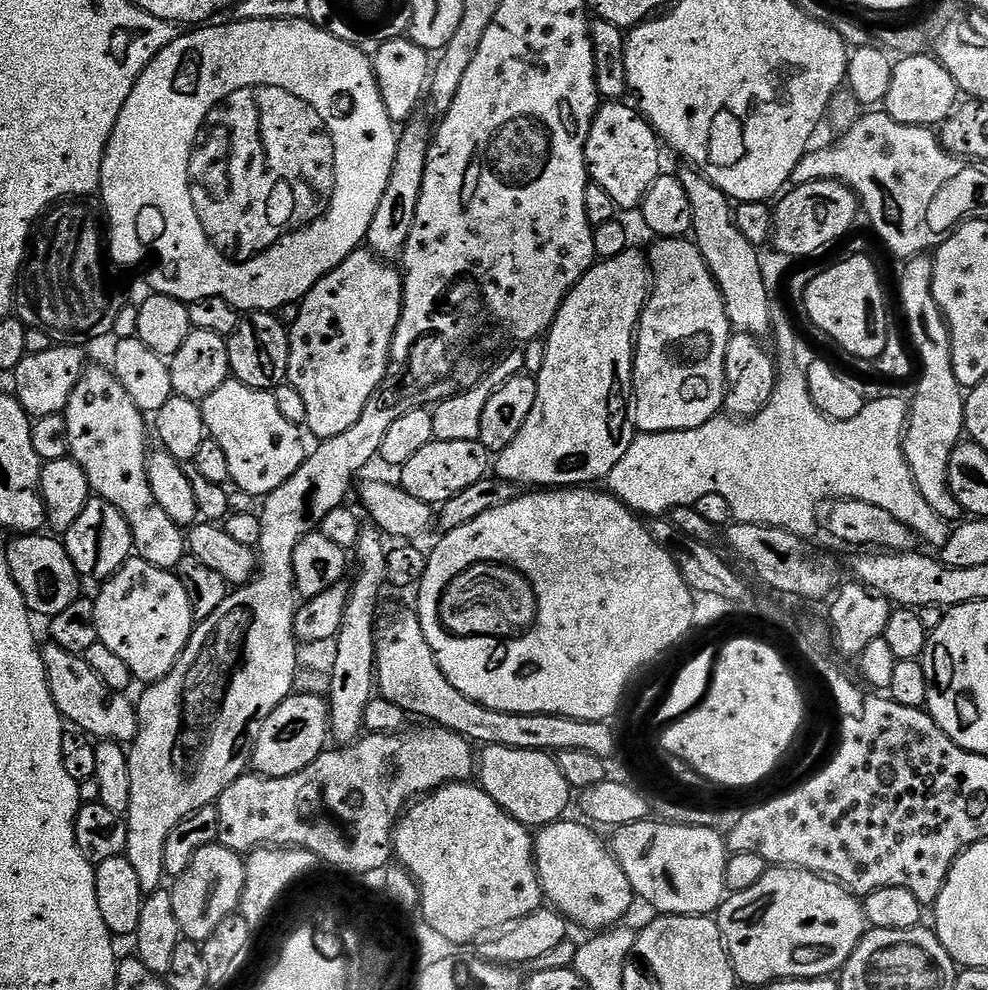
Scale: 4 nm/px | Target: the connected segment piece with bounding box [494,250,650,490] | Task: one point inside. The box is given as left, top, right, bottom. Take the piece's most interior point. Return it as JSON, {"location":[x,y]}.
{"location":[581,424]}

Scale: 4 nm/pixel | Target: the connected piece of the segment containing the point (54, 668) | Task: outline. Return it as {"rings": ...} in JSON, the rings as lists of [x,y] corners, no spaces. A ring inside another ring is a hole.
{"rings":[[[48,642],[43,645],[44,669],[50,686],[50,694],[61,716],[69,725],[100,742],[115,742],[131,745],[140,729],[140,714],[135,703],[127,700],[124,692],[114,692],[90,670],[83,655],[62,650],[62,646]]]}

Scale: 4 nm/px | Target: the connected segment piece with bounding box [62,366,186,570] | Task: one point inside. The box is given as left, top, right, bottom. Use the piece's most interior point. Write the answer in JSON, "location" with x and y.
{"location":[106,433]}

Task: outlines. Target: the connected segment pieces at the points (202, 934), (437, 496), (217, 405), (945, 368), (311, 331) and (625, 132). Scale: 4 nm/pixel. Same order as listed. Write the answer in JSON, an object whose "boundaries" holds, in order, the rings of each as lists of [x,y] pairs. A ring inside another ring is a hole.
{"boundaries":[[[[217,842],[210,846],[202,846],[202,850],[198,850],[198,854],[194,854],[194,862],[190,862],[190,866],[186,866],[186,874],[175,877],[173,884],[176,885],[171,885],[170,891],[174,898],[174,914],[178,917],[178,926],[183,939],[197,942],[208,940],[210,934],[214,934],[214,930],[218,930],[221,922],[237,915],[242,890],[246,886],[245,863],[245,857],[241,853],[230,850]]],[[[431,440],[410,462],[399,465],[398,483],[406,490],[406,494],[414,494],[418,502],[426,502],[433,506],[443,506],[454,494],[462,494],[474,482],[485,479],[490,472],[490,454],[486,446],[482,446],[479,440],[470,442],[442,442]]],[[[229,378],[214,394],[200,404],[207,435],[226,453],[230,465],[230,481],[248,496],[263,498],[278,490],[306,455],[301,429],[289,422],[280,411],[271,391],[251,388],[235,378]]],[[[928,254],[913,256],[900,272],[900,304],[904,307],[904,320],[908,323],[906,336],[918,361],[918,376],[920,372],[920,381],[916,384],[916,397],[911,397],[908,422],[904,429],[904,457],[910,466],[914,486],[918,486],[918,494],[926,498],[934,514],[949,522],[960,522],[965,519],[966,514],[962,506],[958,506],[954,490],[950,490],[948,475],[950,454],[954,454],[965,435],[966,396],[958,378],[954,378],[952,335],[948,332],[948,322],[932,293],[932,262],[933,257]]],[[[357,250],[349,254],[347,258],[336,267],[332,272],[327,272],[323,278],[311,288],[299,305],[300,313],[296,316],[296,321],[290,324],[290,335],[288,337],[288,379],[287,383],[294,386],[294,390],[298,390],[298,394],[302,394],[302,402],[306,402],[306,428],[317,437],[317,441],[323,442],[334,438],[338,434],[346,434],[346,430],[350,430],[350,426],[354,426],[354,422],[358,422],[358,418],[362,418],[362,414],[366,410],[366,402],[370,397],[378,392],[385,383],[384,375],[388,372],[388,351],[394,348],[392,339],[396,333],[396,327],[400,321],[402,314],[402,306],[404,305],[404,281],[401,273],[392,269],[391,263],[385,262],[377,258],[371,251]]],[[[604,102],[596,109],[596,117],[590,126],[590,134],[586,138],[586,166],[588,179],[591,183],[602,186],[610,198],[614,198],[617,209],[639,209],[641,202],[646,198],[650,186],[662,174],[660,168],[660,148],[662,141],[656,135],[652,125],[640,115],[639,111],[628,102]]]]}

